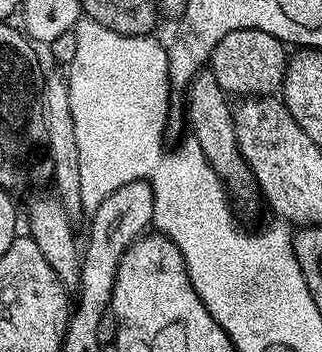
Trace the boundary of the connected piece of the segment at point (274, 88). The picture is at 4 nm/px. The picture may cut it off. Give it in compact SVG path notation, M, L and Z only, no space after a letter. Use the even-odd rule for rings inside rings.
M235 29L235 33L227 33L219 45L215 45L211 56L211 68L219 85L229 97L269 97L280 92L281 82L285 80L287 47L281 40L271 37L271 33L263 33L263 29Z

